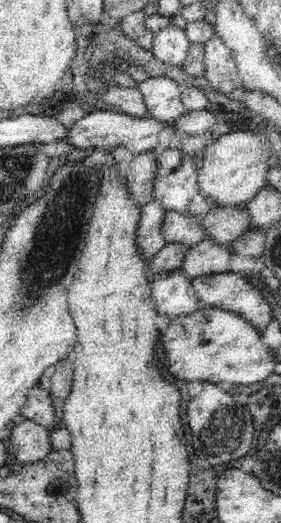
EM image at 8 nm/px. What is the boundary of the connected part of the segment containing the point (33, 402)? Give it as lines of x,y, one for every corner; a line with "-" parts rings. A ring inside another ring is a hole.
40,382
34,386
27,395
19,415
44,427
57,425
54,408
52,408
51,395
49,390
44,389

